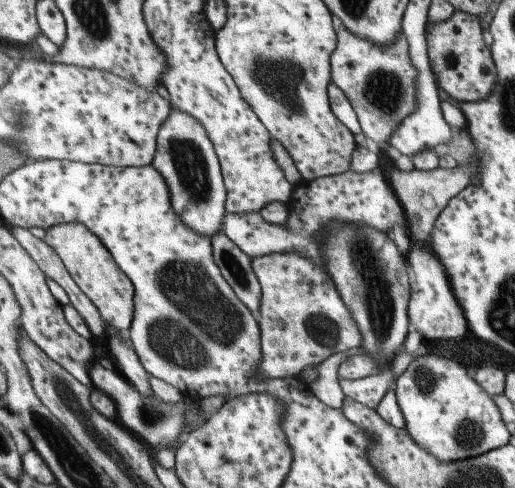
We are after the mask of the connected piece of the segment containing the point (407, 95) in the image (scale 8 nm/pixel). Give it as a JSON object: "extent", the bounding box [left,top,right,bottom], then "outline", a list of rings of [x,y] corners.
{"extent":[331,18,419,162],"outline":[[[334,18],[334,29],[337,33],[337,48],[331,56],[332,83],[349,98],[361,121],[364,135],[379,144],[382,160],[388,162],[385,149],[389,146],[389,139],[417,105],[415,80],[419,73],[412,65],[404,30],[403,36],[394,45],[376,47],[367,39],[352,35],[338,18]]]}

